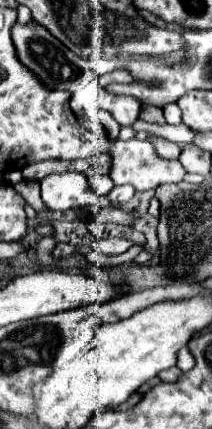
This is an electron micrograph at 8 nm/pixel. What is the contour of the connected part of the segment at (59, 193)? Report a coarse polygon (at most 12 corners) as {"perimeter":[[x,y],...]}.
{"perimeter":[[50,174],[40,180],[50,210],[98,202],[86,174]]}

